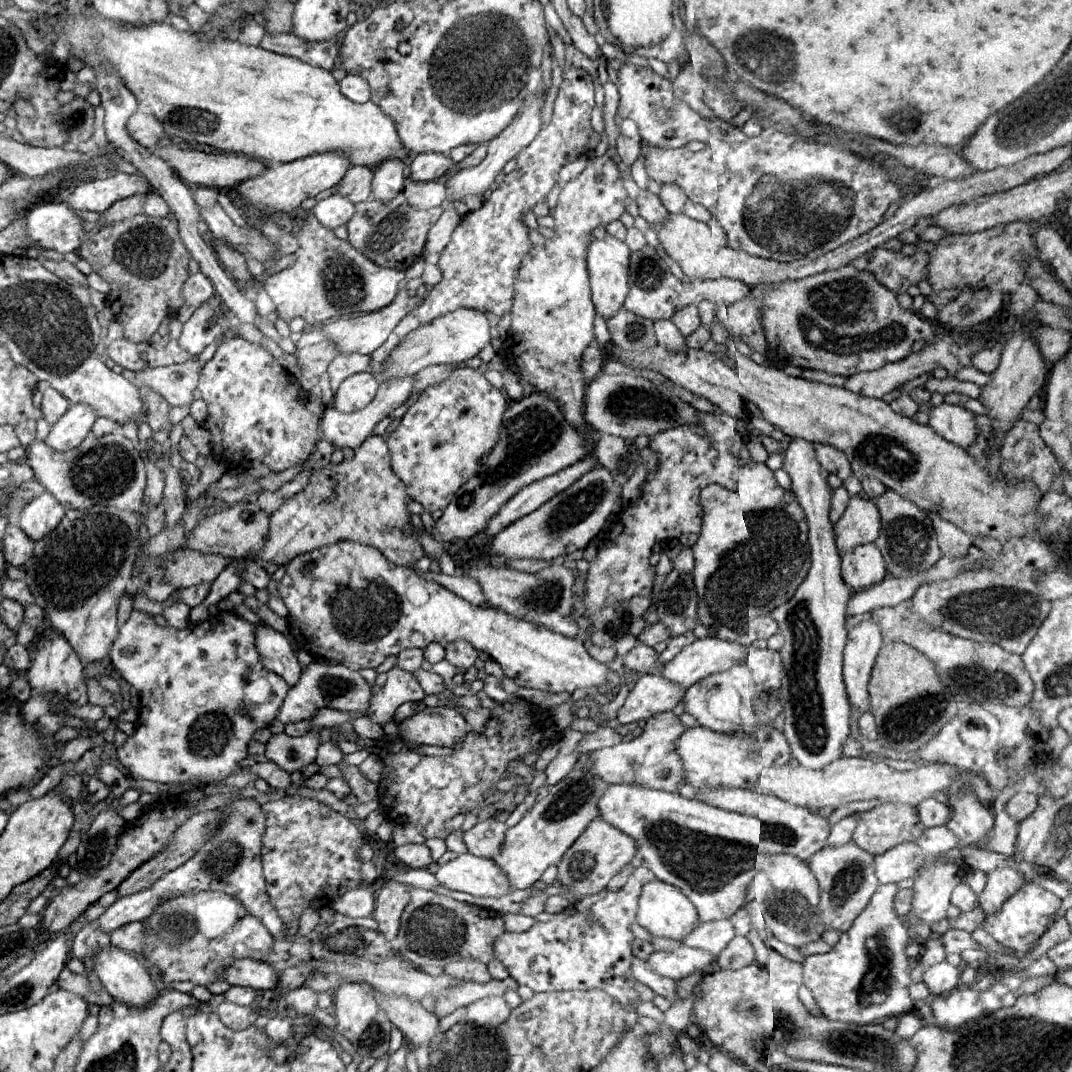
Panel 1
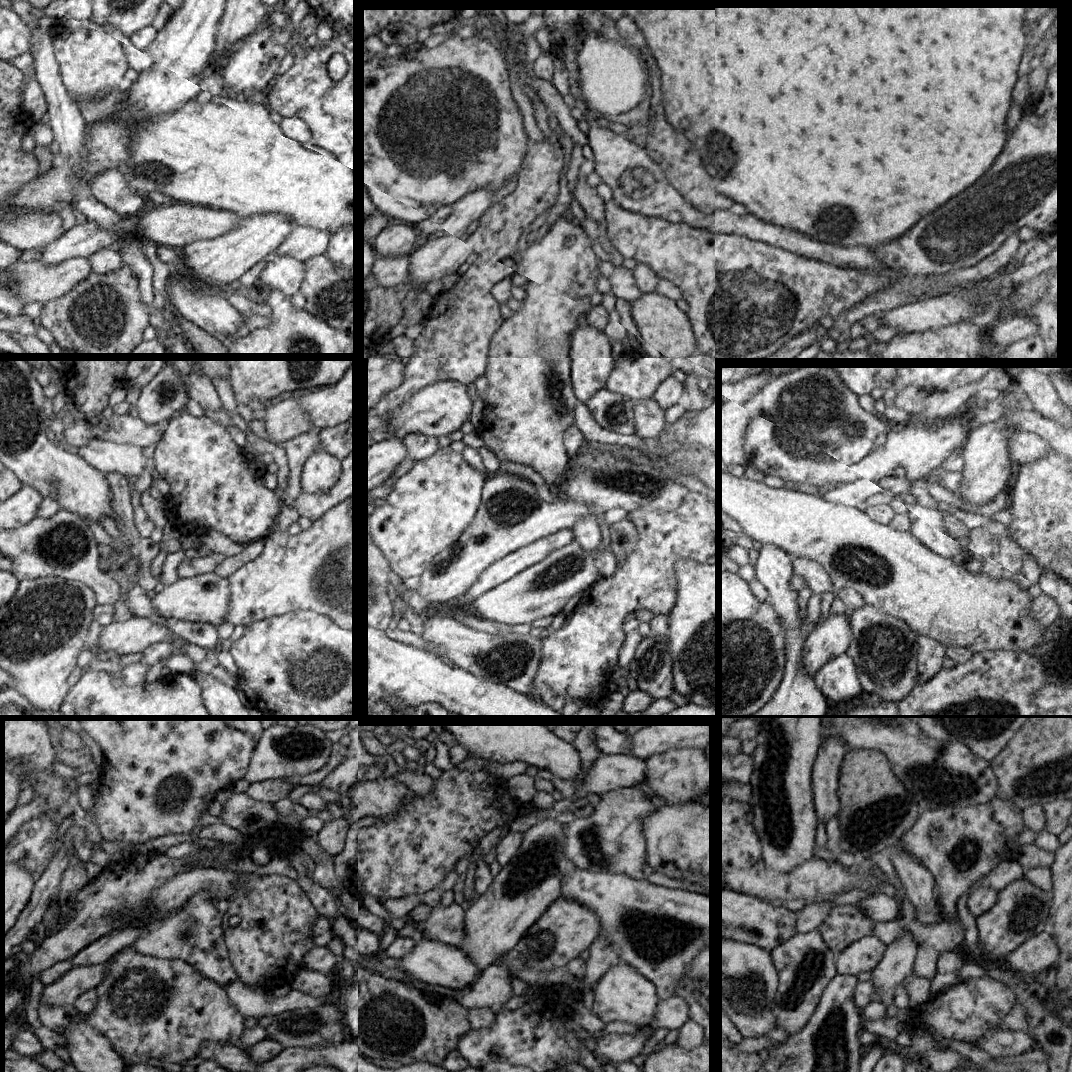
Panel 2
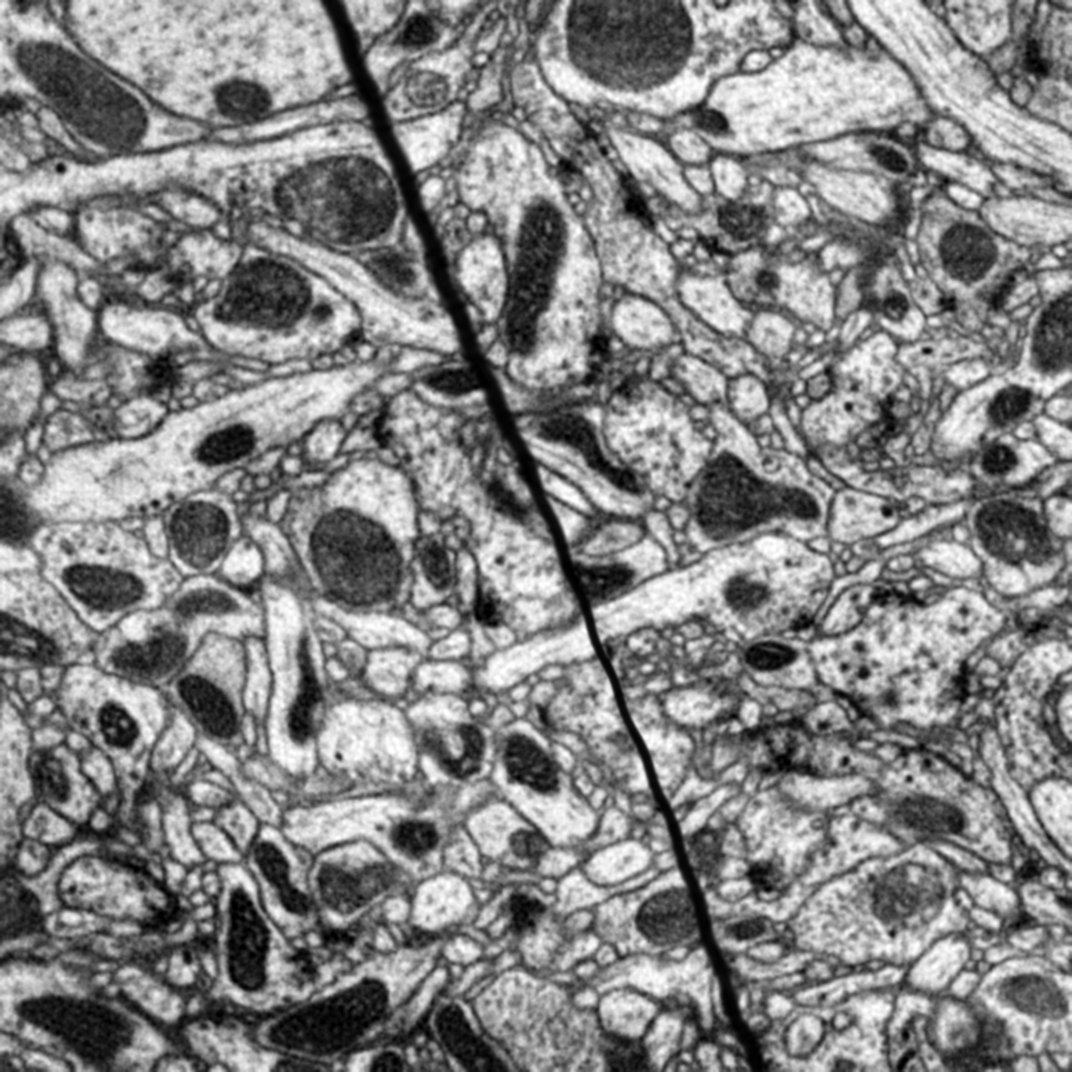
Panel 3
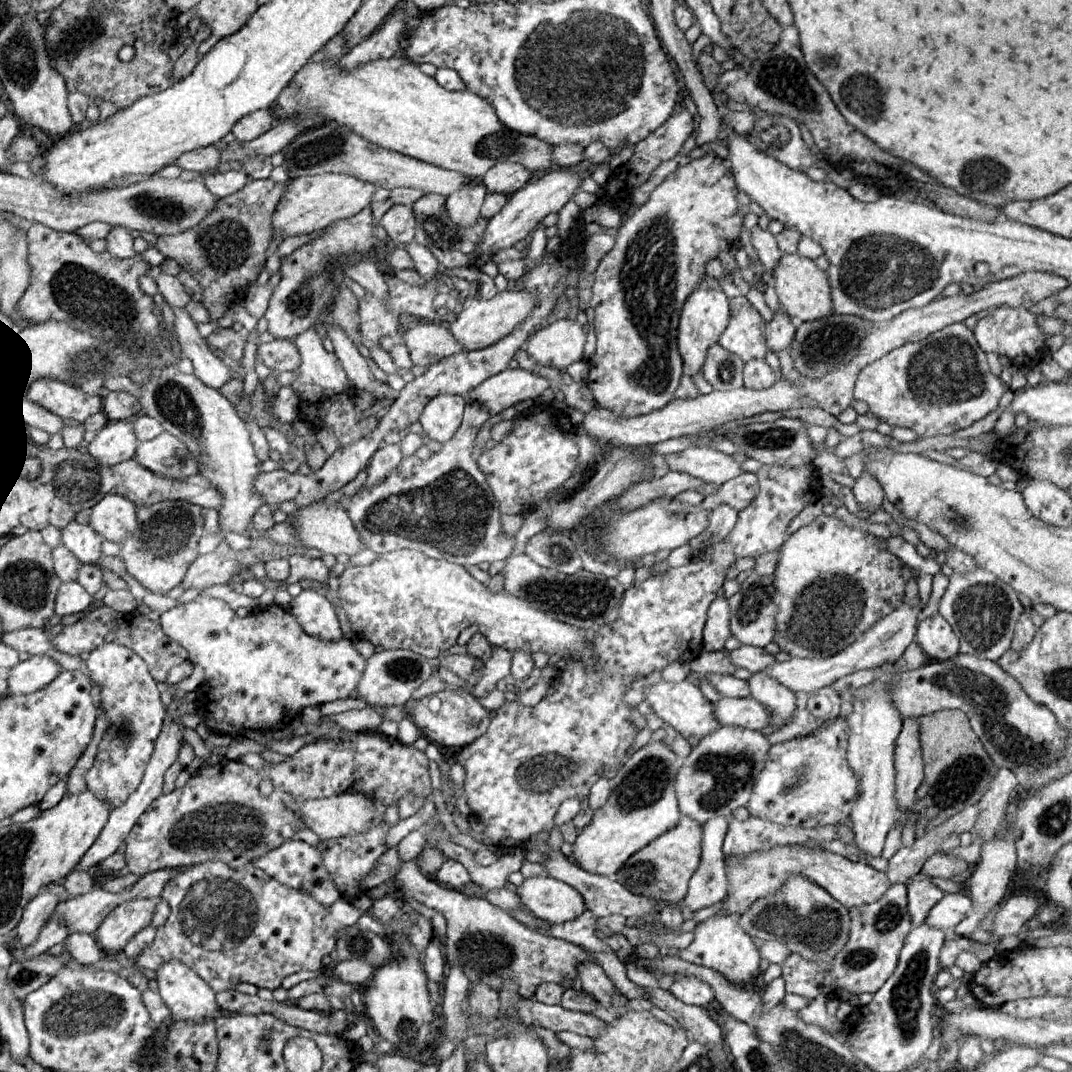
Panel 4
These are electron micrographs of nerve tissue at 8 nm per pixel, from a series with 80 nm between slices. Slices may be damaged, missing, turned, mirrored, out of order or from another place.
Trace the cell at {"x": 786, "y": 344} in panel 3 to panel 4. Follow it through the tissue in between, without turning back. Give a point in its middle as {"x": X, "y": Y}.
{"x": 428, "y": 343}

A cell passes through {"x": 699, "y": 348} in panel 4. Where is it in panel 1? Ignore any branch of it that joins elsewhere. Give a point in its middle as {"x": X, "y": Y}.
{"x": 608, "y": 259}

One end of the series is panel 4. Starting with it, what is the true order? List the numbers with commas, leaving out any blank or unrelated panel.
4, 3, 2, 1

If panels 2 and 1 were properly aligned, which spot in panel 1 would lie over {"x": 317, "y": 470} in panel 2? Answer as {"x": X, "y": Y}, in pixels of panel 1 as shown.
{"x": 356, "y": 390}

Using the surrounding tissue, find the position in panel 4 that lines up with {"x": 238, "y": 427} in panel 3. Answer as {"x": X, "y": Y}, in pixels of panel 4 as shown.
{"x": 951, "y": 501}

